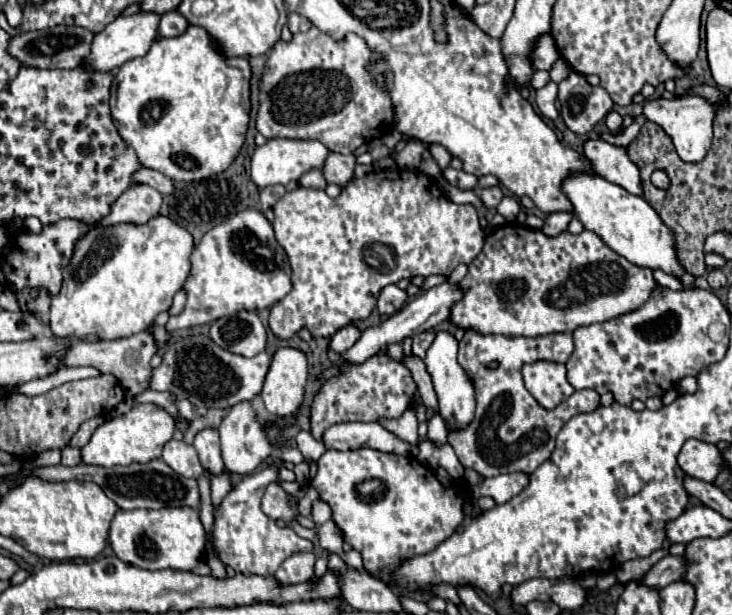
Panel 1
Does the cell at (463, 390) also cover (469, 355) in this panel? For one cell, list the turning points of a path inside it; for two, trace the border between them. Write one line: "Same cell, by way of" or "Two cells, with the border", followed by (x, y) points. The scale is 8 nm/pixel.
Two cells, with the border (448, 430), (462, 430), (462, 428), (465, 428), (474, 419), (476, 411), (476, 393), (472, 381), (458, 362), (458, 341)

